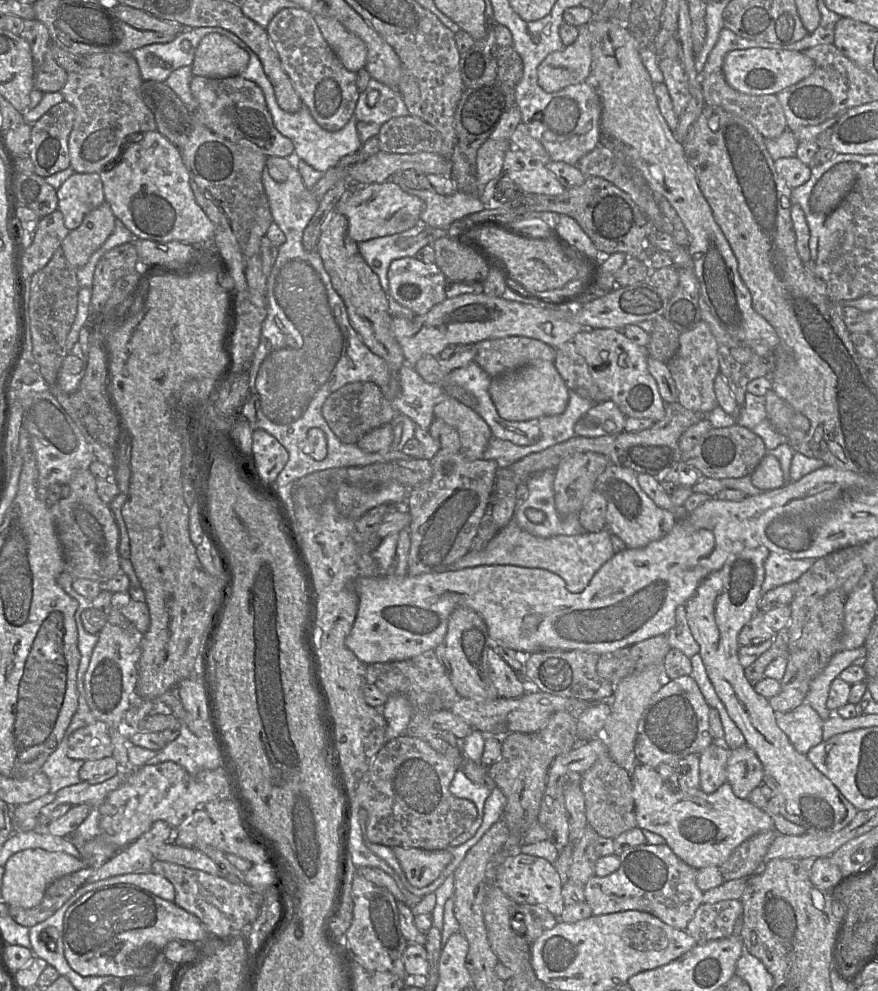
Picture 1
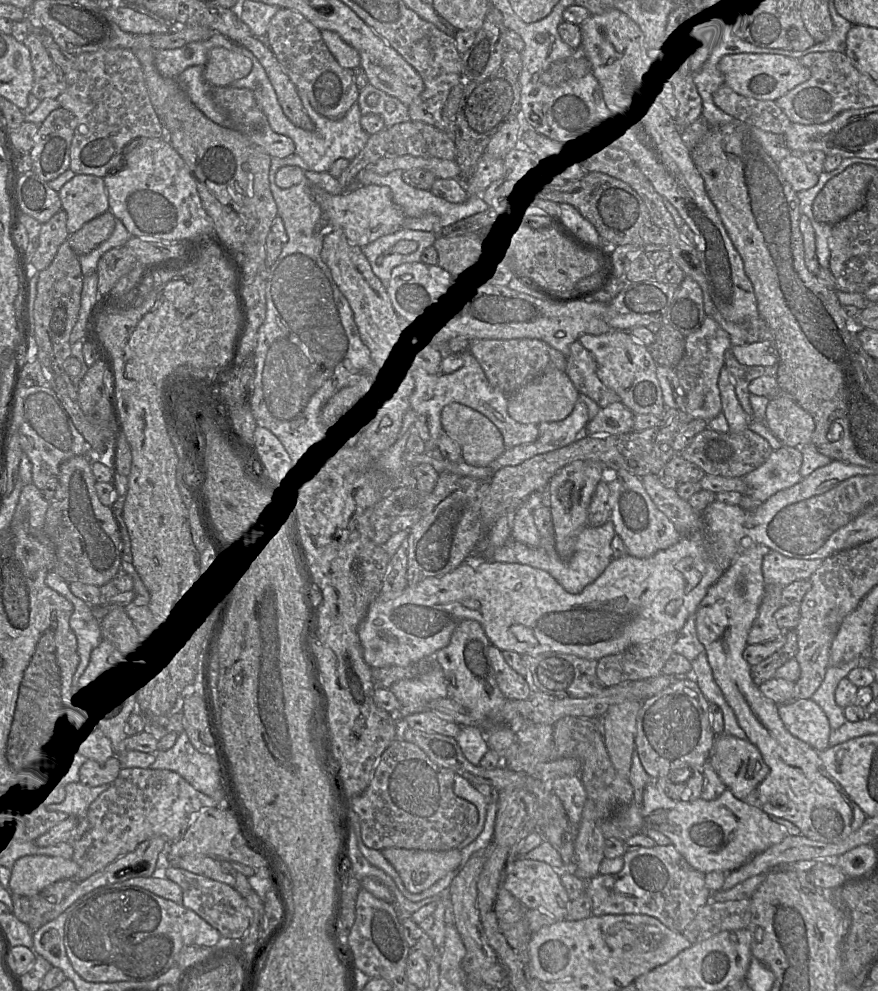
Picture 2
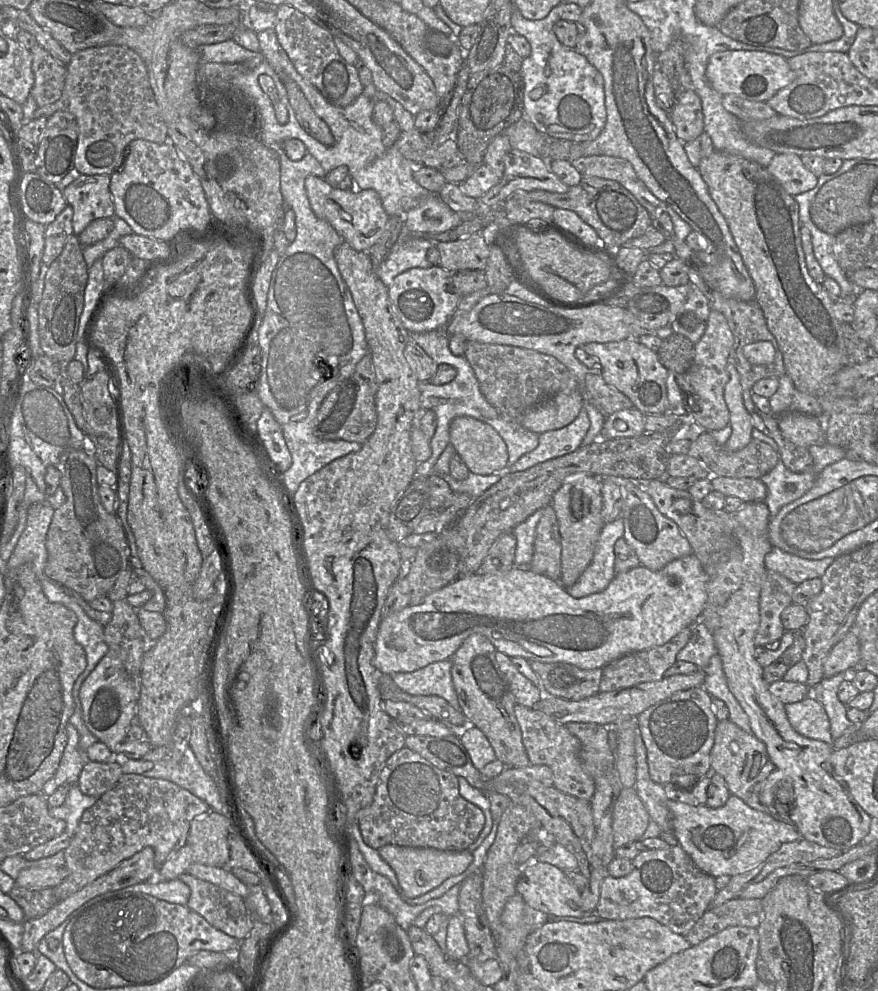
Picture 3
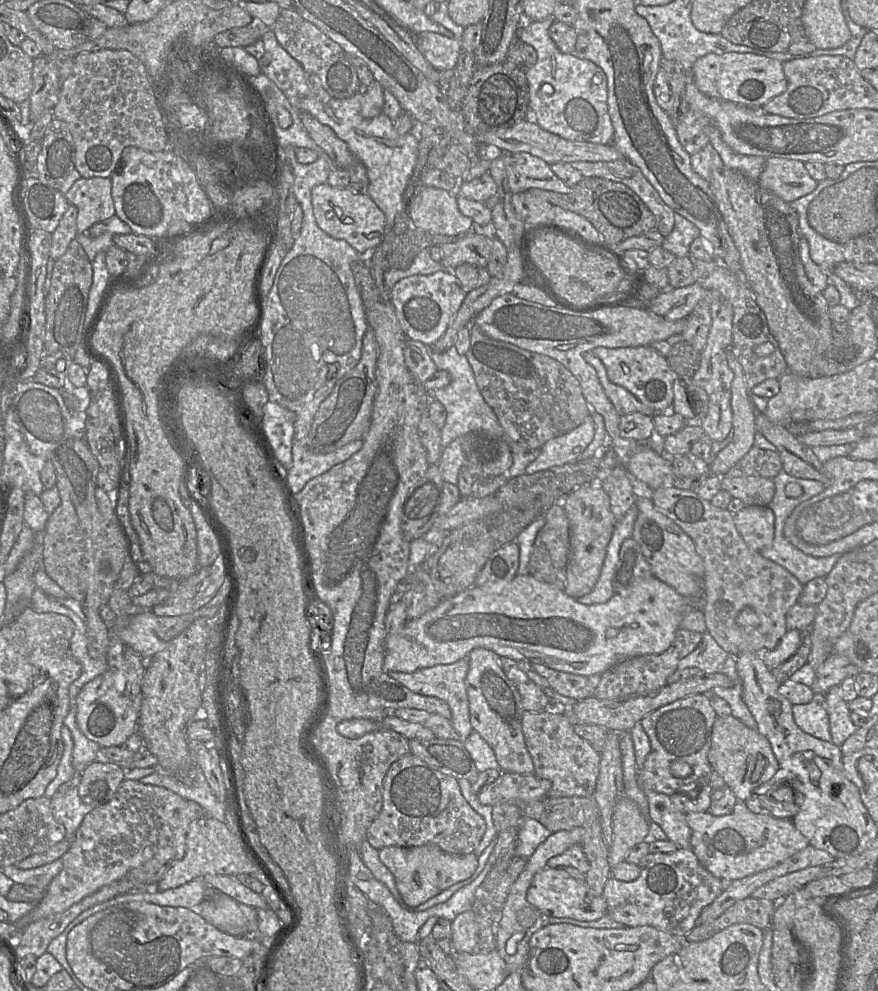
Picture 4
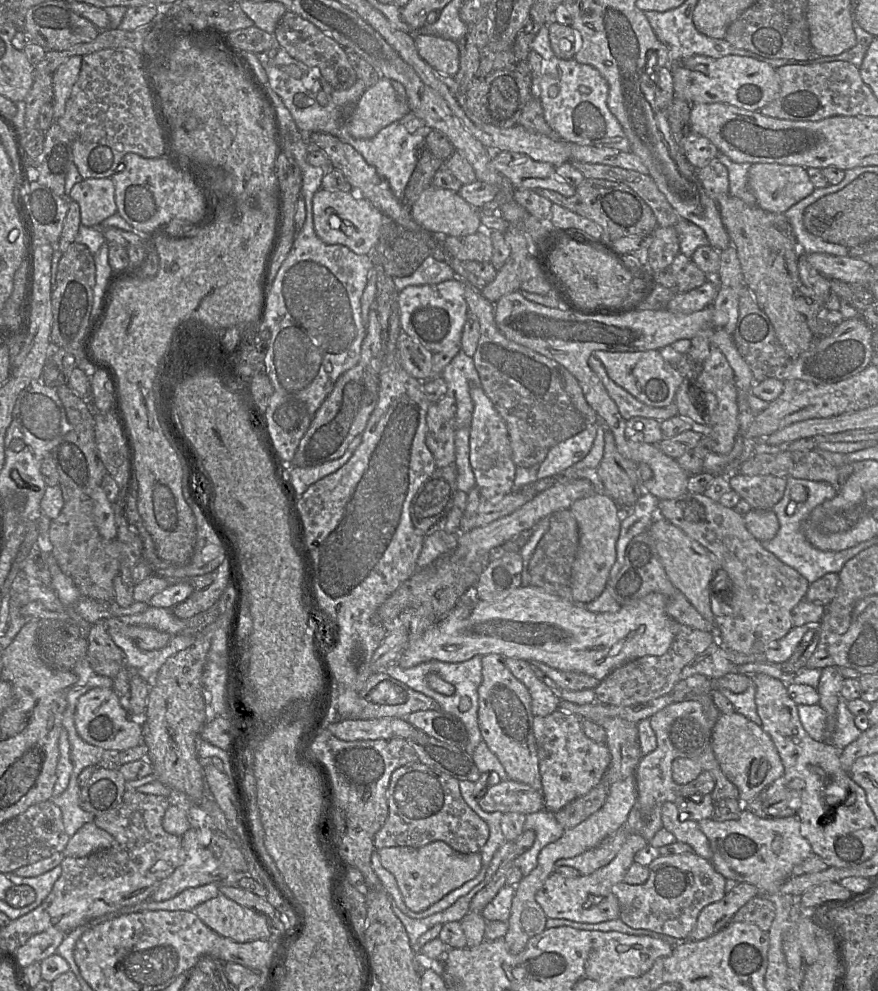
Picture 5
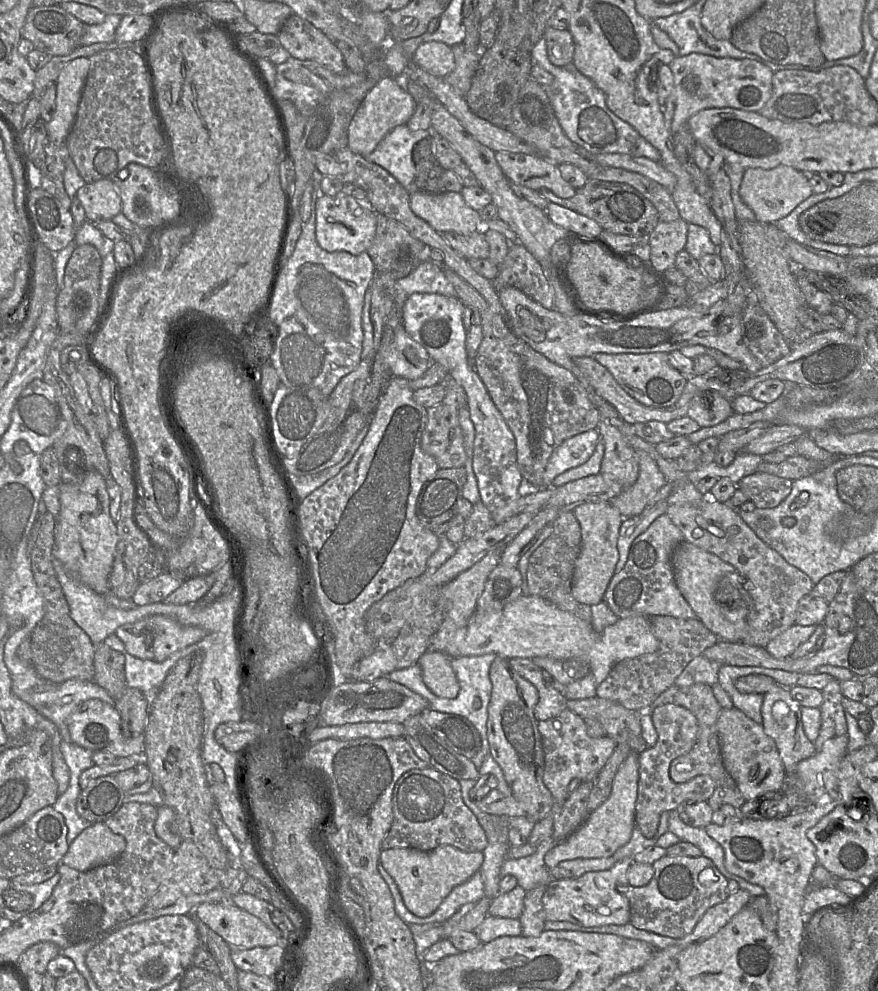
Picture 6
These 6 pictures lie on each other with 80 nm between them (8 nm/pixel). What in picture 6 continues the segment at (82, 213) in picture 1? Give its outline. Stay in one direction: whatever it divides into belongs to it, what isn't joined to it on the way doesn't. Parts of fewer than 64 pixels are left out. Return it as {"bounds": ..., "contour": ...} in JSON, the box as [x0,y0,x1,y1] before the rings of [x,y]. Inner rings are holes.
{"bounds":[75,180,122,222],"contour":[[[112,180],[85,183],[75,196],[85,210],[86,220],[90,222],[111,220],[122,210],[122,201]]]}

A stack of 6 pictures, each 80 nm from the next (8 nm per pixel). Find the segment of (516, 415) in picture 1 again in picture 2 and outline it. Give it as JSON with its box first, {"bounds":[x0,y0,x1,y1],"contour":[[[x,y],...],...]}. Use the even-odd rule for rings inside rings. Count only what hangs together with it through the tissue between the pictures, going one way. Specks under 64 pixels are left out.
{"bounds":[507,371,579,424],"contour":[[[549,371],[508,397],[507,412],[509,416],[522,424],[540,424],[542,422],[558,422],[571,414],[579,400],[579,391],[563,371]]]}

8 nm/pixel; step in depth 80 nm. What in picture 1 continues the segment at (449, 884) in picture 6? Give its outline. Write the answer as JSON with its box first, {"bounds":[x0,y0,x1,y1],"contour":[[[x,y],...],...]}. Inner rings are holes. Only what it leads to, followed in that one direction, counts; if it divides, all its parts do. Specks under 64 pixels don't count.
{"bounds":[391,847,451,888],"contour":[[[391,847],[409,883],[417,888],[431,884],[451,862],[447,849],[424,850],[420,848]]]}

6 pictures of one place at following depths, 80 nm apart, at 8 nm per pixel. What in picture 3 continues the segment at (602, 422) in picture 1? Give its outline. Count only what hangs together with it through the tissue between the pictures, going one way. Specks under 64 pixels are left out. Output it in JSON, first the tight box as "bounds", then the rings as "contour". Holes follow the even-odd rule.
{"bounds":[599,409,645,439],"contour":[[[629,409],[614,412],[605,417],[599,438],[605,439],[636,437],[645,432],[645,415],[638,409]]]}

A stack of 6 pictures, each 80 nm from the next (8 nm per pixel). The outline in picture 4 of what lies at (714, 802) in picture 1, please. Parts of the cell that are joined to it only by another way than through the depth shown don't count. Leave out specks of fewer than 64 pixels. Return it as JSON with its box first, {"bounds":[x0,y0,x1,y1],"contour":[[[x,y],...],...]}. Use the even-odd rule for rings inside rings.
{"bounds":[685,801,809,881],"contour":[[[736,801],[733,811],[728,815],[714,816],[709,812],[691,812],[685,814],[685,819],[691,829],[692,851],[699,862],[718,879],[733,881],[767,870],[809,845],[809,841],[794,826],[791,819],[753,813],[743,801]]]}

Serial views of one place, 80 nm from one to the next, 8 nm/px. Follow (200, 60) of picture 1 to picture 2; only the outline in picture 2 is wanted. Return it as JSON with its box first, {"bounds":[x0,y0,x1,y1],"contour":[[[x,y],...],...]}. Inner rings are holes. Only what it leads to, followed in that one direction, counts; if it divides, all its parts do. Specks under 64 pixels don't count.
{"bounds":[204,47,258,86],"contour":[[[224,47],[213,48],[204,65],[204,78],[213,86],[230,86],[234,81],[246,77],[258,59],[247,57]]]}

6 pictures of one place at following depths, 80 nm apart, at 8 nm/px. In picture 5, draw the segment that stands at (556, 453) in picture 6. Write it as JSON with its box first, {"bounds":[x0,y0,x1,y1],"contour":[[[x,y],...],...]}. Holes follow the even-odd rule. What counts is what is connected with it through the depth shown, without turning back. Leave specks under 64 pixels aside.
{"bounds":[537,423,597,478],"contour":[[[597,423],[553,446],[544,461],[538,465],[537,478],[561,474],[568,467],[581,461],[590,451],[596,432]]]}

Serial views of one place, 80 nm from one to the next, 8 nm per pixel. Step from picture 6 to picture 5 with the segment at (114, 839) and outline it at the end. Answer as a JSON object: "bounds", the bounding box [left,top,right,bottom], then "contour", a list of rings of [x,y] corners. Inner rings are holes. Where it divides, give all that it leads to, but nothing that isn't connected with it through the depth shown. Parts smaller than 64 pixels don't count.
{"bounds":[63,822,113,858],"contour":[[[90,822],[84,824],[69,838],[63,853],[65,857],[81,858],[111,847],[113,841],[110,833]]]}

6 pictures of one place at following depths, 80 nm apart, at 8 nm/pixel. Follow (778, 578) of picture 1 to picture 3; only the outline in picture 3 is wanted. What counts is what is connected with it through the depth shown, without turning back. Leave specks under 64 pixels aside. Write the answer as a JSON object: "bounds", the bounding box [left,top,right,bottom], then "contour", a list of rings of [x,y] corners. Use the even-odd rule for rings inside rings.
{"bounds":[764,547,834,585],"contour":[[[772,547],[764,558],[764,564],[767,571],[777,572],[798,585],[805,580],[821,578],[834,559],[808,560]]]}

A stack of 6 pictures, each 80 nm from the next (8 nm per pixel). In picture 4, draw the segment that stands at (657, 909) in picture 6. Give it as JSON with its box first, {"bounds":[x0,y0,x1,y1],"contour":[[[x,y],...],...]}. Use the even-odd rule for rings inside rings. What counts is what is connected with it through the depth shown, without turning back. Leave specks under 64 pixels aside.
{"bounds":[602,848,721,936],"contour":[[[678,848],[671,853],[649,853],[640,863],[640,874],[631,882],[609,877],[602,896],[607,903],[607,915],[627,927],[652,926],[674,936],[685,936],[696,925],[704,907],[709,905],[721,892],[721,881],[714,877],[698,860],[692,849]]]}

